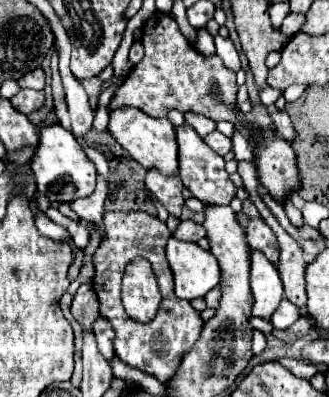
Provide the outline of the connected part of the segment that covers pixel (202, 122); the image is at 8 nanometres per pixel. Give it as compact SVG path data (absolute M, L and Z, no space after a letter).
M190 112L190 114L184 114L184 116L186 116L186 122L188 122L202 138L204 138L206 134L210 134L210 132L216 130L216 122L210 120L210 118L206 118L206 116L202 116L202 114Z

